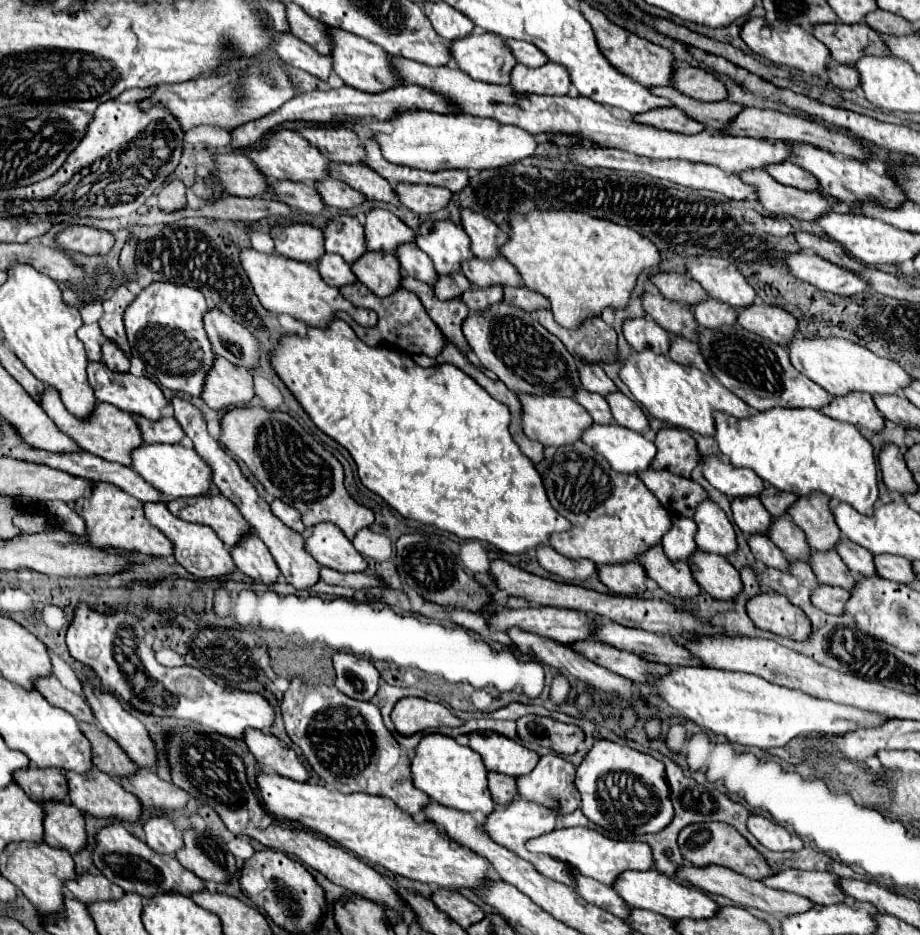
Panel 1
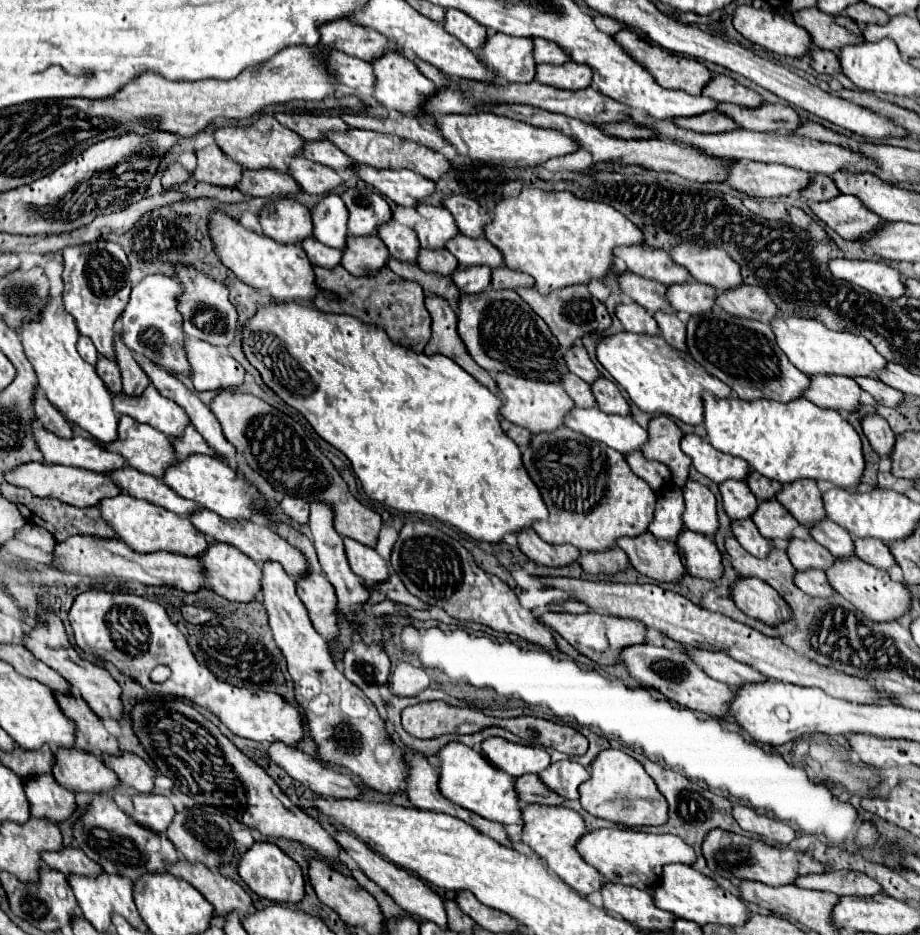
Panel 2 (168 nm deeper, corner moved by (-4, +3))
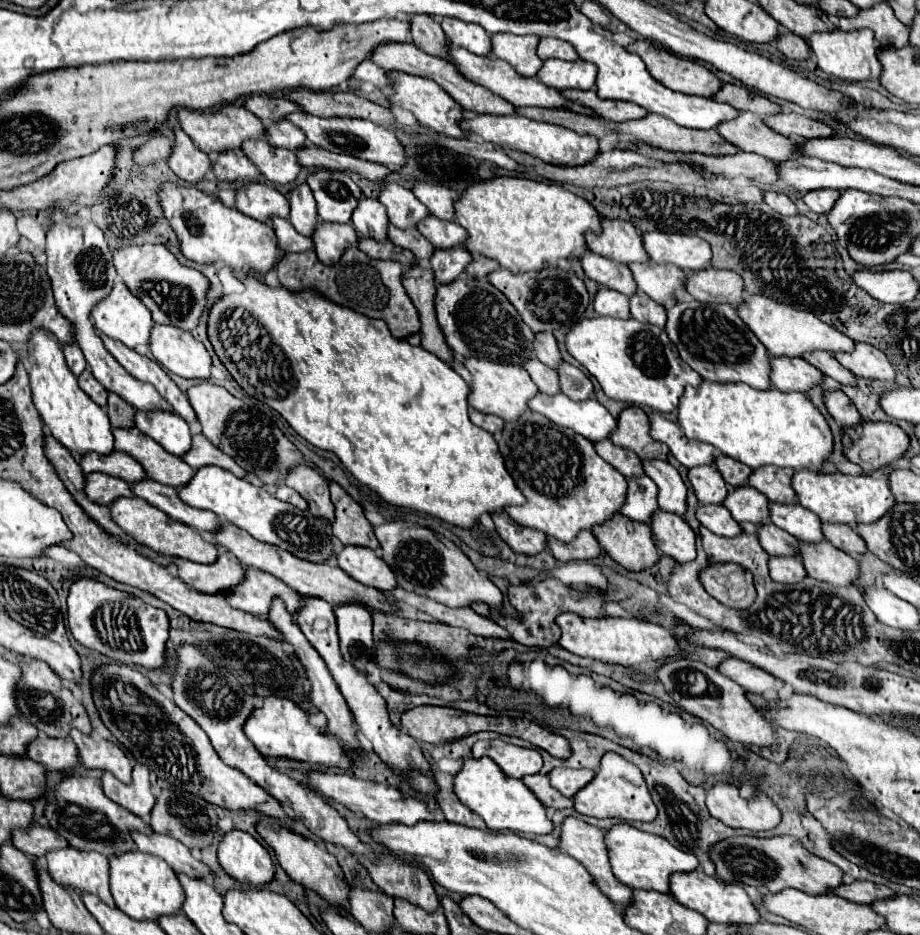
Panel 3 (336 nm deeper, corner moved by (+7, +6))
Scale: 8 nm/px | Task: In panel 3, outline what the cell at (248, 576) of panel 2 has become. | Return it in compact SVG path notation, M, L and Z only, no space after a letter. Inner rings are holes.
M249 569L249 577L241 581L241 585L233 589L233 593L225 593L229 605L247 613L261 613L261 615L269 615L271 601L277 597L285 603L291 615L297 615L303 607L301 595L297 591L293 591L277 577L255 569Z

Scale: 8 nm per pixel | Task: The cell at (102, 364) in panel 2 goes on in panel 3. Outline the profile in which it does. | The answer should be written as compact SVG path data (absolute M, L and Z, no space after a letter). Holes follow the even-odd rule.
M87 369L85 373L81 373L79 377L79 387L101 407L107 405L107 393L105 393L105 387L93 377L93 373Z

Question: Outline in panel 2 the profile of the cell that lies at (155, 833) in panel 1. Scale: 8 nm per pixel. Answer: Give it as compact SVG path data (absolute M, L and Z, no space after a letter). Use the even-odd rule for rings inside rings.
M140 794L132 798L134 804L134 818L140 826L152 830L152 832L166 832L170 822L176 816L176 810L172 802L158 794Z

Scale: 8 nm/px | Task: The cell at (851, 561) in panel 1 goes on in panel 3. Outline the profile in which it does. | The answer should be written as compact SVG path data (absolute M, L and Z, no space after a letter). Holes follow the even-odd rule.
M769 503L769 519L777 527L781 527L787 533L791 533L793 537L797 537L799 541L815 543L815 541L825 539L821 533L819 517L801 505Z

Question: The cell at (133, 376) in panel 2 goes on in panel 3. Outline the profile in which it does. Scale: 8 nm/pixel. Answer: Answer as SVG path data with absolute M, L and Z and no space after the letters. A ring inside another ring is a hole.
M109 395L109 403L107 403L107 415L111 419L111 427L119 429L119 427L135 427L135 409L131 405L125 405L125 401L121 401L119 397Z

